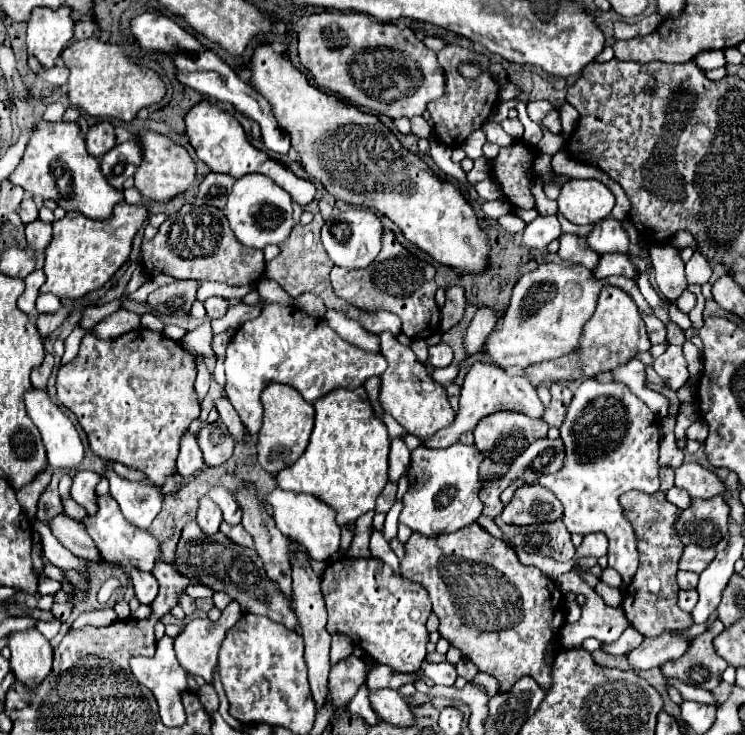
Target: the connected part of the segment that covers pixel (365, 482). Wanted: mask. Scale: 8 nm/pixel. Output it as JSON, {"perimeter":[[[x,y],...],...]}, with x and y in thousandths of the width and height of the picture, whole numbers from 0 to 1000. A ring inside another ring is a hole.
{"perimeter":[[[489,528],[446,531],[443,536],[427,541],[421,547],[421,555],[424,555],[424,574],[411,615],[392,634],[376,639],[370,645],[370,656],[373,664],[379,667],[392,667],[397,672],[421,672],[424,678],[432,678],[432,683],[438,683],[451,694],[451,710],[456,716],[467,716],[475,713],[481,702],[502,694],[505,678],[521,656],[521,612],[523,612],[521,585],[513,577],[513,571],[502,566],[502,558],[494,547]]]}

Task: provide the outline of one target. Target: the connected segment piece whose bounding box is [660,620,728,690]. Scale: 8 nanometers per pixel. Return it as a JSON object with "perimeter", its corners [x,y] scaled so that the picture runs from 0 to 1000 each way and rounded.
{"perimeter":[[[961,844],[950,860],[929,871],[926,884],[915,895],[894,901],[886,909],[889,917],[894,922],[907,922],[918,931],[929,931],[945,939],[958,939],[969,925],[969,914],[977,906],[969,898],[969,893],[961,890],[958,876],[956,876],[956,871],[964,863],[969,863],[969,857],[972,857],[972,849]]]}

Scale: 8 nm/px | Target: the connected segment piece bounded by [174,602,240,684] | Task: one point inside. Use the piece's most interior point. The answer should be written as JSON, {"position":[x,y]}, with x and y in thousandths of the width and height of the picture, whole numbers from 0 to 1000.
{"position":[264,879]}

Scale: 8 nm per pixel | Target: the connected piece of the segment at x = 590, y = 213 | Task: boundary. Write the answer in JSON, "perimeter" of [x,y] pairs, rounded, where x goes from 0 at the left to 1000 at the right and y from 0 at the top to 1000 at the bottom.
{"perimeter":[[[762,245],[746,275],[768,305],[797,305],[819,294],[824,264],[805,245]]]}

